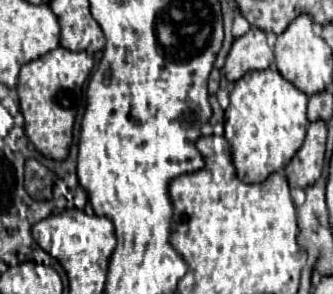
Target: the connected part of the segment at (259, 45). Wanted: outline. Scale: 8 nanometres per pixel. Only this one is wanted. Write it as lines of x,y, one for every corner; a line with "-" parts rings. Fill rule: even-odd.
252,27
246,35
234,41
226,57
224,75
230,83
234,83
248,71
266,69
272,63
272,59
274,55
266,43
266,33
258,27

